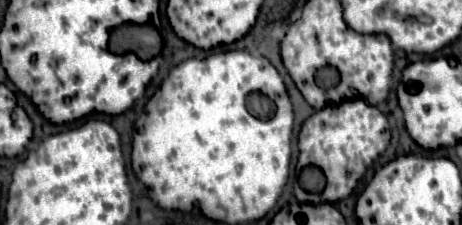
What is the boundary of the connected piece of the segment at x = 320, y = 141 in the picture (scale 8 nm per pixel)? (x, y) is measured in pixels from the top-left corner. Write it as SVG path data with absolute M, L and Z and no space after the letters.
M346 100L346 102L340 102L336 106L326 106L318 112L314 112L304 124L302 124L302 130L298 134L298 146L300 146L300 158L298 158L298 168L300 164L308 166L320 166L322 172L326 174L328 178L328 184L324 188L322 194L316 196L316 200L312 200L314 204L320 204L320 202L338 202L338 200L344 200L348 198L358 180L364 176L368 164L372 164L384 150L386 146L390 144L390 126L388 126L388 120L386 116L372 104L364 102L364 100Z

